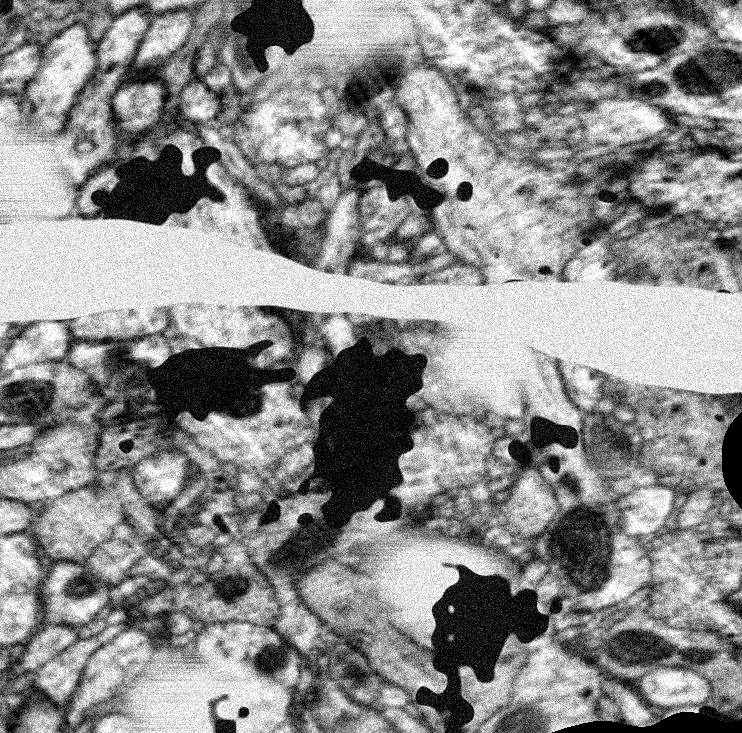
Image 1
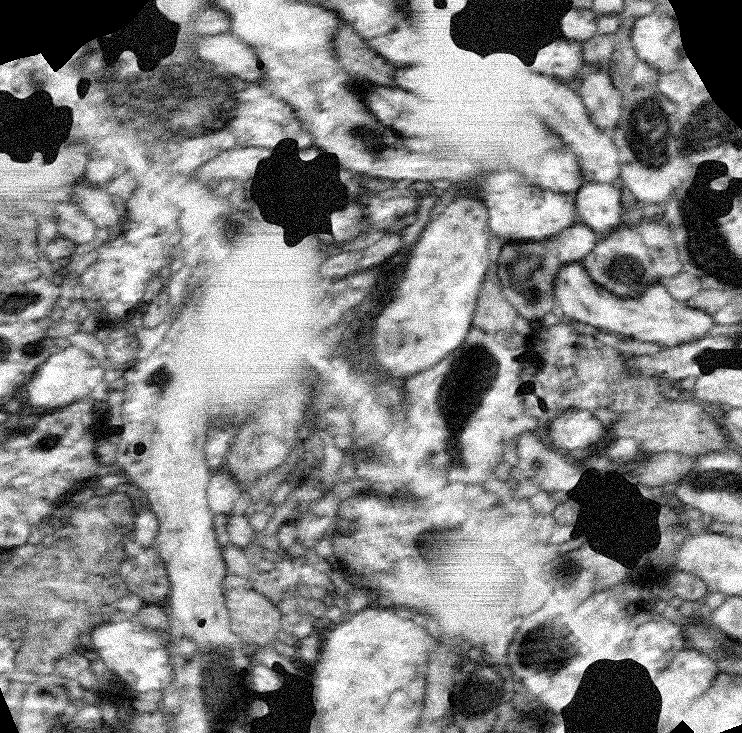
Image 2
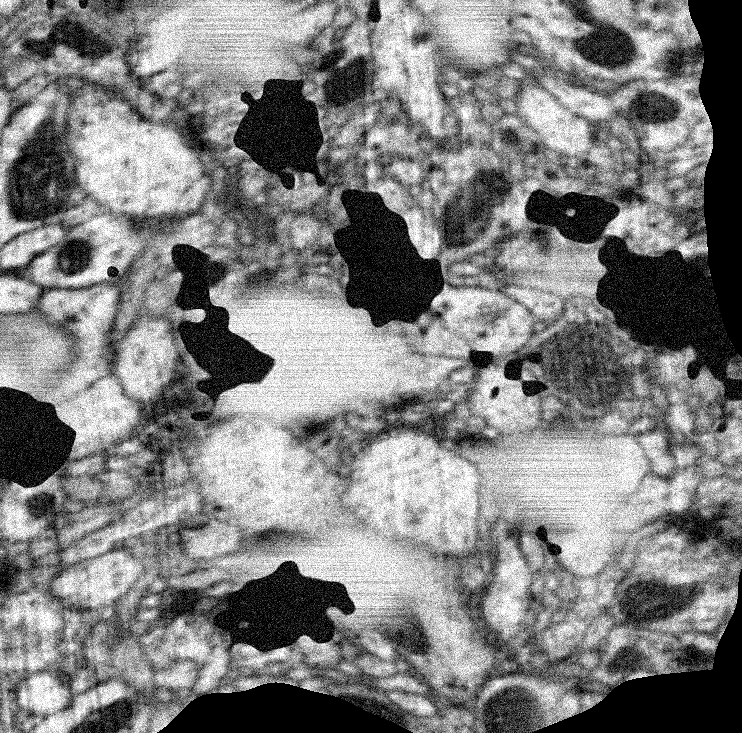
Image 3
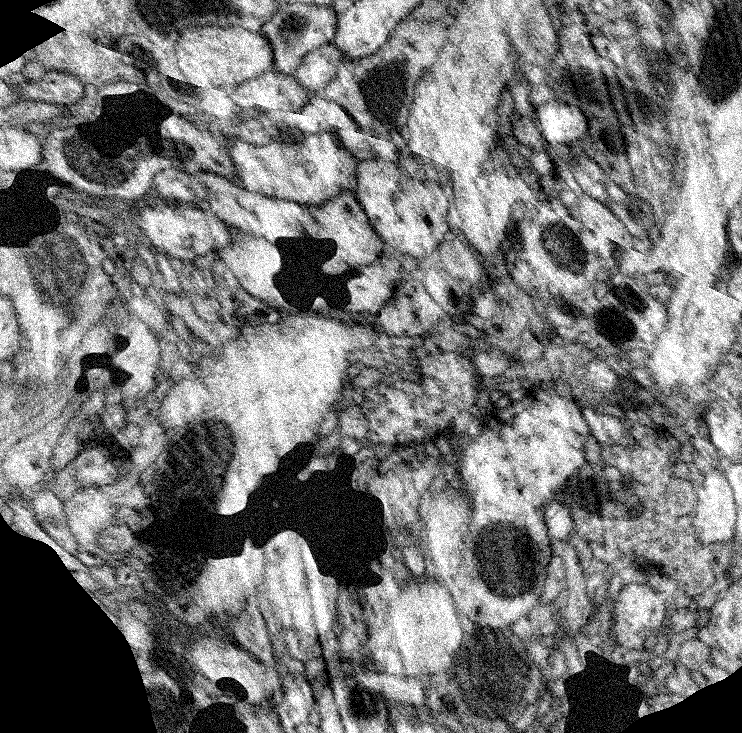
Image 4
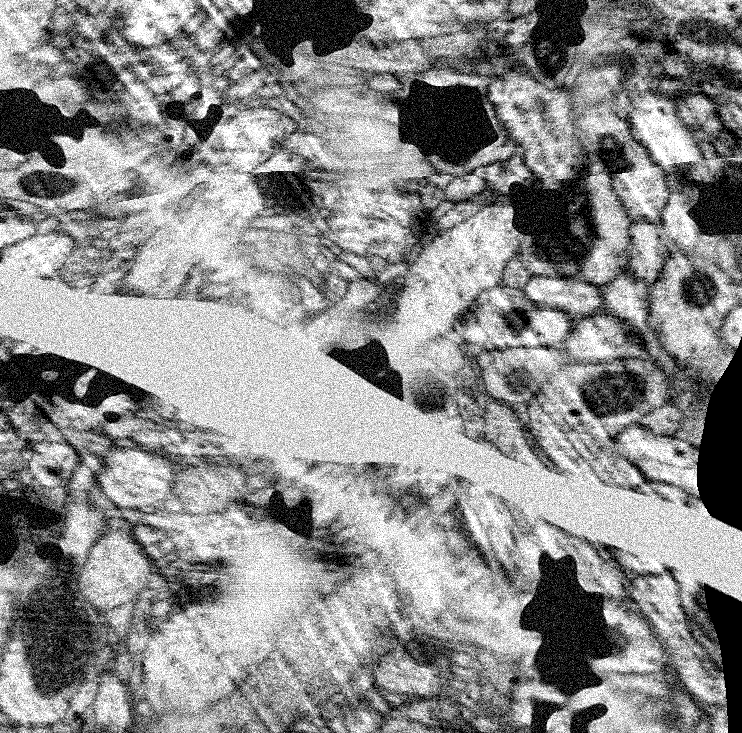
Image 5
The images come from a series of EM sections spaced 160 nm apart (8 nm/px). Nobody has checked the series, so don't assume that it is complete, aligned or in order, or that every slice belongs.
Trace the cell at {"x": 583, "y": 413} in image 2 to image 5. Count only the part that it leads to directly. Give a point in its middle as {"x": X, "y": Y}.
{"x": 482, "y": 509}

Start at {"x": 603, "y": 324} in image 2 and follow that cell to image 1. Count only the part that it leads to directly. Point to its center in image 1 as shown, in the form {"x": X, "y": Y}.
{"x": 2, "y": 438}

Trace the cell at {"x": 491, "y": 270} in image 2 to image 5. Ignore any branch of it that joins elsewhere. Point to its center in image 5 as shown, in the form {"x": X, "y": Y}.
{"x": 446, "y": 355}

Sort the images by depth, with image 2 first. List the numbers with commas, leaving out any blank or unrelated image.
2, 1, 5, 3, 4

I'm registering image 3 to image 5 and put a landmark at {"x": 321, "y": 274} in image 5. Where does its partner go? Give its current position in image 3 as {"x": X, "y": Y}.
{"x": 323, "y": 164}

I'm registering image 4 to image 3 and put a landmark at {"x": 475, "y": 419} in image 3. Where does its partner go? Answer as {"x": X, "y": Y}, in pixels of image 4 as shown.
{"x": 378, "y": 602}

